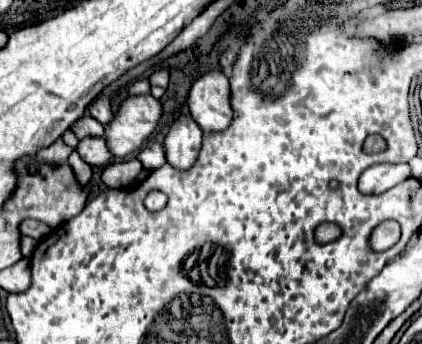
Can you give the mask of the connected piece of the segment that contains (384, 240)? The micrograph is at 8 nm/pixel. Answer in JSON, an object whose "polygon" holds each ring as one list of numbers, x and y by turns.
{"polygon":[[394,220,380,223,370,235,370,249,380,252,394,246,400,237,399,224]]}

